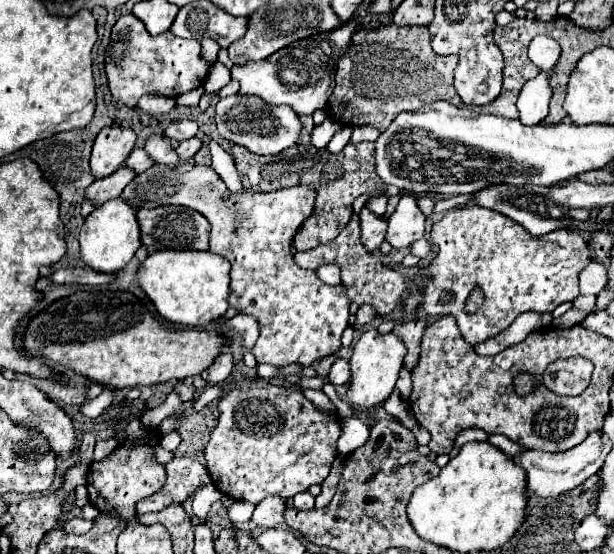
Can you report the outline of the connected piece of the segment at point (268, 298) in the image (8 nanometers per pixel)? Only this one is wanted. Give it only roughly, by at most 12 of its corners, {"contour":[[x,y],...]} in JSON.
{"contour":[[153,165],[121,197],[185,205],[231,263],[253,355],[335,355],[349,297],[291,241],[315,191],[233,195],[209,165]]}

